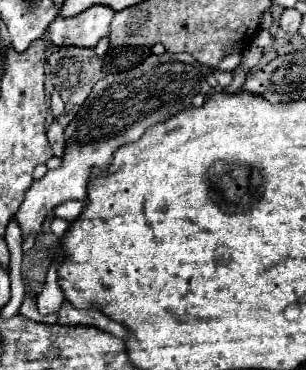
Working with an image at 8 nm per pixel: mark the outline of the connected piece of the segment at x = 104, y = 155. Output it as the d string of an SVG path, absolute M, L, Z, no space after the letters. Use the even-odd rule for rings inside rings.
M162 53L158 55L150 55L144 63L140 63L134 69L122 71L122 73L110 73L106 77L102 77L100 81L96 81L92 93L88 95L88 99L84 101L84 105L80 107L80 111L74 115L74 119L66 125L64 135L66 135L66 149L64 149L64 157L62 157L62 165L54 171L48 171L40 181L34 181L32 187L26 193L24 203L20 205L20 229L22 229L22 239L40 233L40 225L44 221L44 217L58 207L64 201L84 201L86 199L86 183L90 177L90 169L98 167L98 169L106 169L112 161L112 155L118 147L138 141L142 137L142 133L156 125L162 123L174 115L178 115L180 111L188 109L192 105L194 95L200 93L200 83L202 79L210 73L212 69L206 65L200 65L192 55L188 53ZM152 59L160 65L160 71L152 71Z

